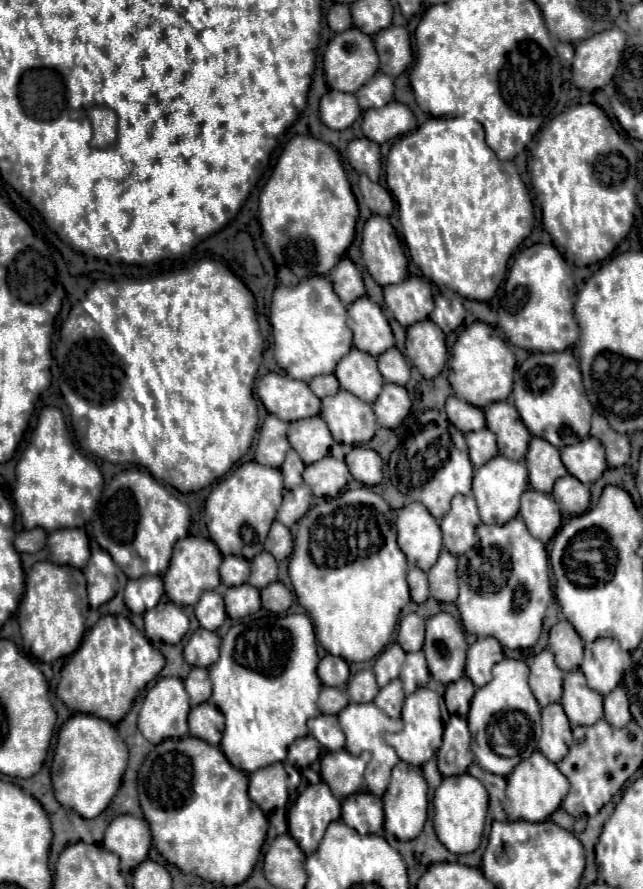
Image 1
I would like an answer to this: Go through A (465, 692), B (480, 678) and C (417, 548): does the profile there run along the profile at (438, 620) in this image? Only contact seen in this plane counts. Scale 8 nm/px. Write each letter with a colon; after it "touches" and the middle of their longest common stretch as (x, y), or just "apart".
A: touches (455, 681)
B: touches (465, 661)
C: apart

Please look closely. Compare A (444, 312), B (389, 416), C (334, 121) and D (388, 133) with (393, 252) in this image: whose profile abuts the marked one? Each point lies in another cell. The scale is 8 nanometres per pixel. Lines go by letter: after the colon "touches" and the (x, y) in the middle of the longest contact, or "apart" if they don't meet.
A: apart
B: apart
C: apart
D: apart

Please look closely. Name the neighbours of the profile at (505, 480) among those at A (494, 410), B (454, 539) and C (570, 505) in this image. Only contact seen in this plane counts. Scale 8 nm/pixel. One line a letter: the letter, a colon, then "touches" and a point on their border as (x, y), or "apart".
A: touches (510, 458)
B: touches (477, 507)
C: apart

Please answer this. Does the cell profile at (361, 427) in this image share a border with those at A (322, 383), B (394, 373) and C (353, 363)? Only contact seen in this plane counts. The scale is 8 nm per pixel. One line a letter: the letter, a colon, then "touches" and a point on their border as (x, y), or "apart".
A: touches (331, 395)
B: apart
C: touches (356, 396)

